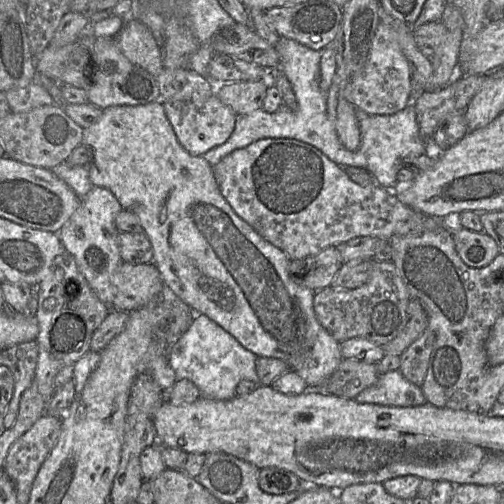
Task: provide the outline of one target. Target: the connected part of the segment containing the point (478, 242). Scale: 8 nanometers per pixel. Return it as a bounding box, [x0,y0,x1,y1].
[442,219,500,268]

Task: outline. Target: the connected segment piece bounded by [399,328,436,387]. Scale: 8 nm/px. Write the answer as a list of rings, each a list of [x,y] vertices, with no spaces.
[[[427,328],[400,355],[400,372],[408,381],[419,387],[421,387],[426,377],[435,339],[435,333]]]

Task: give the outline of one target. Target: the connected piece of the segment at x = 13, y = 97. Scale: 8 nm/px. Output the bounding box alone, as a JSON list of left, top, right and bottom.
[5,81,55,113]

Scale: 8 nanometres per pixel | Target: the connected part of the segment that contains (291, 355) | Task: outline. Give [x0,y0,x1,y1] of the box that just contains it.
[82,100,343,390]

